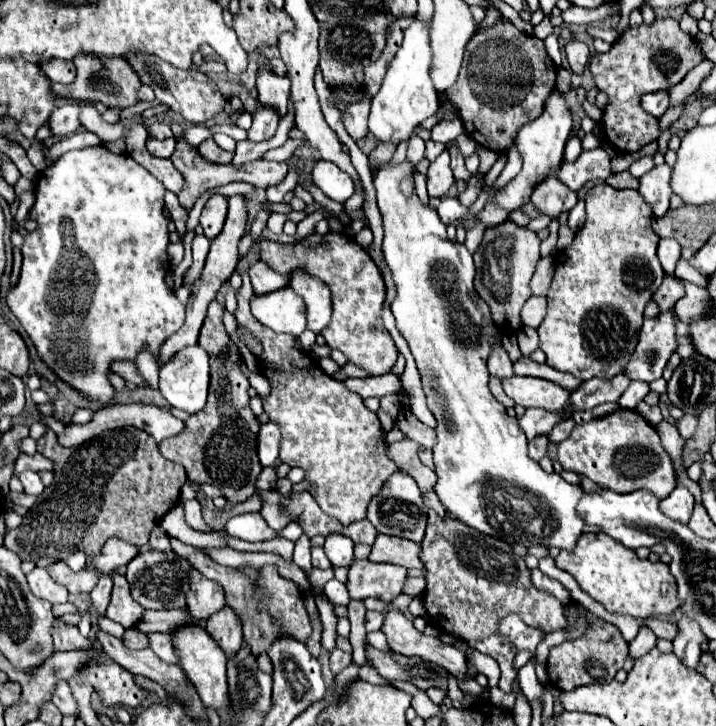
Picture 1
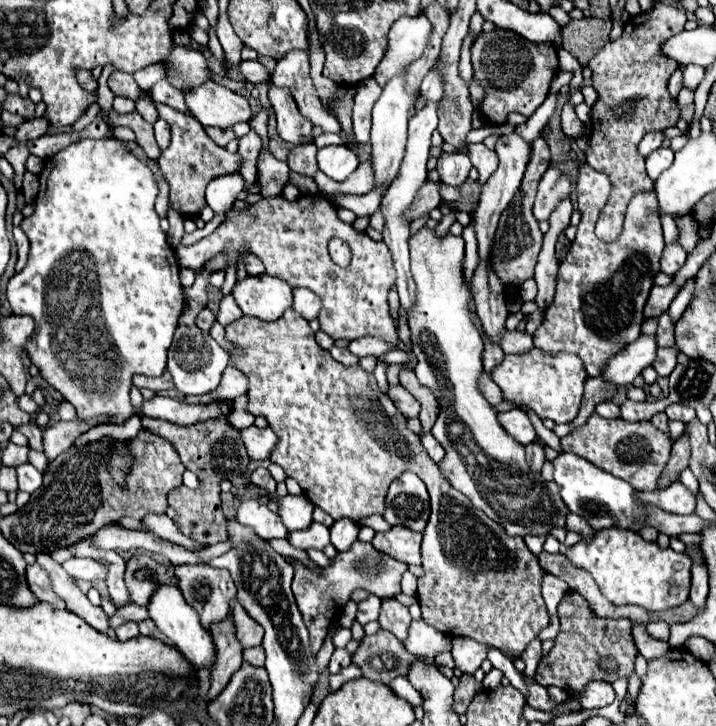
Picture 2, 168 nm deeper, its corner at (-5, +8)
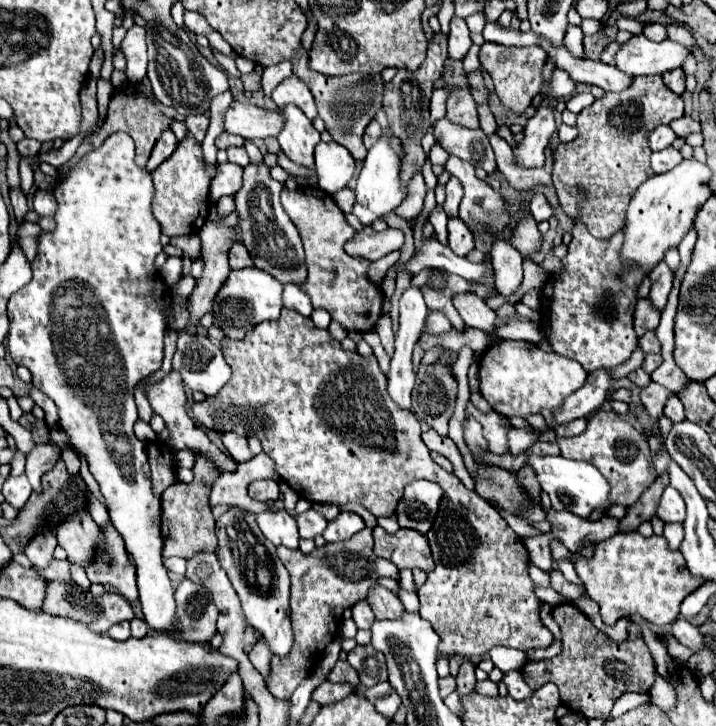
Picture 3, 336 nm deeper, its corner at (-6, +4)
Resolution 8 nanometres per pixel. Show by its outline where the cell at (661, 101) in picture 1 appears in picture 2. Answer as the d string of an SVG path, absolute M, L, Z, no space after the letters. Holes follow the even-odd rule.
M677 70L671 78L669 78L669 84L667 84L667 90L671 94L671 98L677 98L679 90L683 88L683 76L681 76L681 70Z

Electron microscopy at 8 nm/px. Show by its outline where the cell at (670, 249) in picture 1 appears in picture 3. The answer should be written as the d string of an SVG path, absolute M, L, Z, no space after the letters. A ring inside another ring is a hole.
M662 262L660 266L656 266L652 272L650 272L650 294L648 294L648 300L652 300L652 306L656 310L664 310L666 302L668 302L668 294L672 290L672 272L670 268Z

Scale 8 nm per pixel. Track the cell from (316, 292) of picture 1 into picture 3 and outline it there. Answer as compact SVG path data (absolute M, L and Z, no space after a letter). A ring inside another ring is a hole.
M286 284L284 286L282 304L286 308L290 308L290 310L296 310L302 316L310 316L312 314L312 302L308 300L308 294L304 294L298 284Z

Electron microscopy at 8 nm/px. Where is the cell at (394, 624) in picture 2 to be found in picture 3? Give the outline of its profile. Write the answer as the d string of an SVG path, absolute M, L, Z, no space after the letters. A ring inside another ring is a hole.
M376 584L376 588L372 588L372 592L368 592L366 600L368 600L376 620L384 620L384 618L394 620L400 616L400 612L404 612L400 598L394 592L382 588L380 584Z

